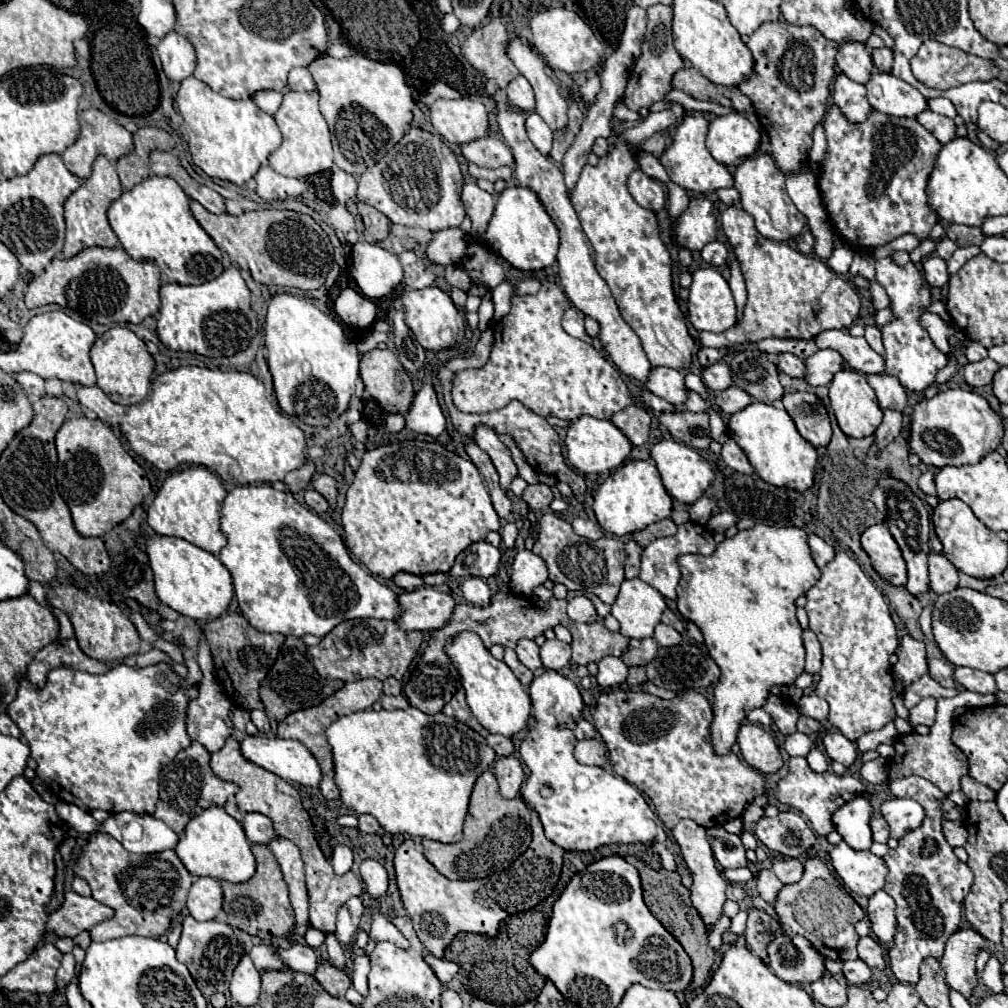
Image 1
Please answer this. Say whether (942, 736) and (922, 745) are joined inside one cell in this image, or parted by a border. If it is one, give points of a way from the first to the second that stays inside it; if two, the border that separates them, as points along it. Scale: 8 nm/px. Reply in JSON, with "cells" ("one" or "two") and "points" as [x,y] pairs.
{"cells":"one","points":[[932,742]]}

